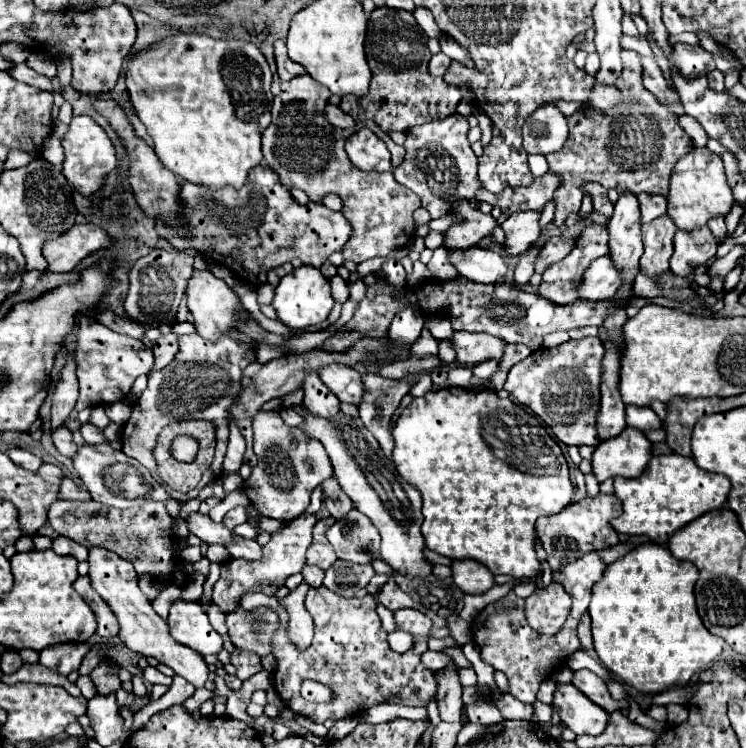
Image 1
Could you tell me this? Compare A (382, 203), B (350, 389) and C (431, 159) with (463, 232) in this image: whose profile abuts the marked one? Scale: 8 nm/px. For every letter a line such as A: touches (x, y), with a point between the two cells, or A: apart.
A: apart
B: apart
C: touches (458, 201)

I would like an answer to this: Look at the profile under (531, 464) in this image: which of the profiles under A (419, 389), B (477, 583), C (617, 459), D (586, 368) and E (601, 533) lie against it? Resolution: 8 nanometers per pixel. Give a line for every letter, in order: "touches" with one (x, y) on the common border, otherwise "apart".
A: touches (423, 395)
B: touches (478, 561)
C: apart
D: touches (542, 422)
E: touches (544, 516)

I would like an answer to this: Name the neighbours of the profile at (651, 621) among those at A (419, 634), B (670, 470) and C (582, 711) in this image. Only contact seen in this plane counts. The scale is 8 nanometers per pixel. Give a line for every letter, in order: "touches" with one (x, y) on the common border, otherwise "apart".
A: apart
B: touches (656, 542)
C: apart

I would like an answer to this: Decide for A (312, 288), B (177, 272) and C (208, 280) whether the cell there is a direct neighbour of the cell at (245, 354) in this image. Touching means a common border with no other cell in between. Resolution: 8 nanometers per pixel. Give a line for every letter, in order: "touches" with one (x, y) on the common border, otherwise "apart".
A: apart
B: apart
C: touches (208, 338)

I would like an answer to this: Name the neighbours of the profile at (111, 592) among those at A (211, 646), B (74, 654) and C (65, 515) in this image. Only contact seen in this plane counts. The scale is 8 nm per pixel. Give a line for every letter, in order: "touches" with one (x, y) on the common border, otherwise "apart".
A: touches (180, 642)
B: apart
C: touches (119, 556)

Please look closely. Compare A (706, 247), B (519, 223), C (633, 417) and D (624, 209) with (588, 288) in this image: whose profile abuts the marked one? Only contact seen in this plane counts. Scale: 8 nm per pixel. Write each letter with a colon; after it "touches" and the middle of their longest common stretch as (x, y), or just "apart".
A: apart
B: apart
C: apart
D: touches (620, 276)

